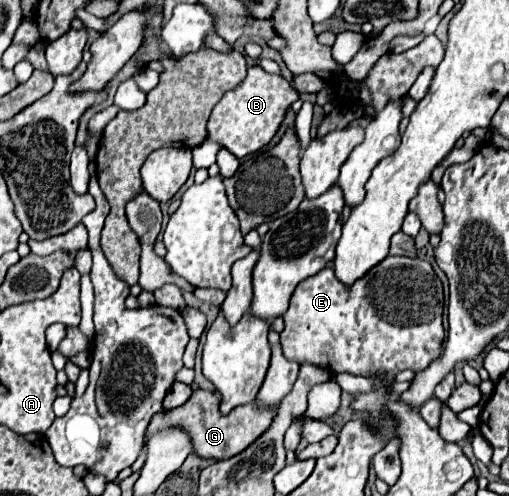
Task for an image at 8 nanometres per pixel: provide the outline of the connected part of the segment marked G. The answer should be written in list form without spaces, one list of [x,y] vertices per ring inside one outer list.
[[[194,390],[190,400],[186,400],[182,406],[174,408],[168,414],[156,414],[148,426],[148,434],[154,434],[158,430],[164,430],[168,426],[180,426],[192,436],[194,452],[202,458],[214,458],[224,460],[240,454],[246,450],[256,438],[260,438],[272,424],[276,416],[276,408],[264,408],[260,404],[244,404],[234,408],[228,416],[220,414],[220,392],[206,392],[206,390]]]

